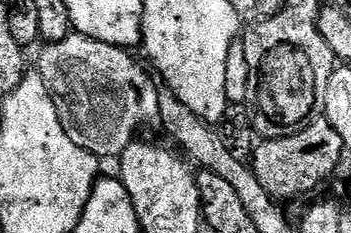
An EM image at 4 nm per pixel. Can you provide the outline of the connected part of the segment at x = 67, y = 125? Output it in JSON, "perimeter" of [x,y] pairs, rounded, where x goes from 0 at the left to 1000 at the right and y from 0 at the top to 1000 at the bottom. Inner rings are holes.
{"perimeter":[[[202,142],[191,163],[162,180],[140,180],[123,202],[114,232],[114,283],[108,313],[131,361],[131,378],[148,403],[154,446],[165,464],[165,498],[177,515],[177,549],[245,652],[271,661],[288,687],[339,682],[353,639],[373,609],[390,605],[396,567],[407,541],[430,524],[453,528],[456,511],[456,408],[444,386],[447,339],[419,318],[350,197],[316,197],[299,180],[282,180],[251,163],[239,146]]]}

